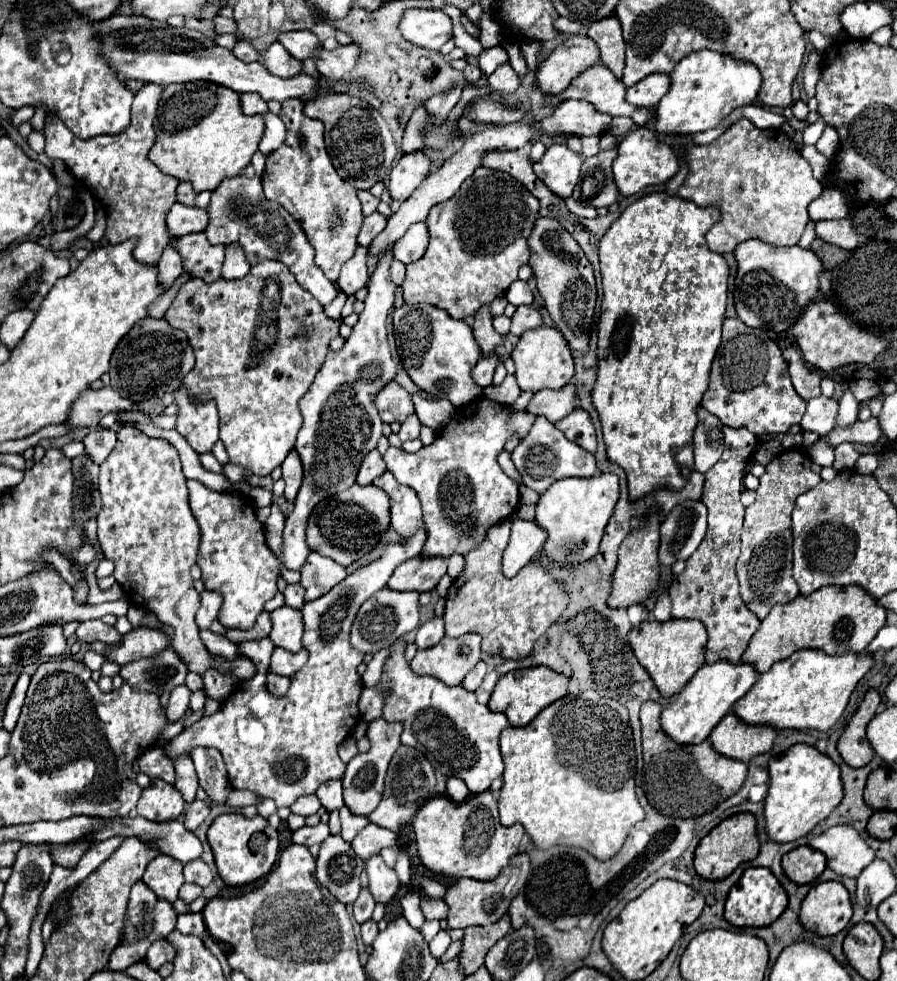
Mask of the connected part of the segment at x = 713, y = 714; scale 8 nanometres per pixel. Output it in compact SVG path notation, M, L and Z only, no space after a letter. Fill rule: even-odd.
M716 661L712 665L704 665L696 671L690 683L672 697L672 703L662 709L662 729L676 743L702 743L710 731L718 725L718 721L732 711L734 703L758 681L758 673L752 663L728 663Z

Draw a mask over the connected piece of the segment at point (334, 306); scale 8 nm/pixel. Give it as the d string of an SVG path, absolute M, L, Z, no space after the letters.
M338 291L336 299L334 299L330 305L324 307L324 313L326 313L328 317L332 317L332 319L340 319L340 313L342 313L344 303L346 303L346 295L344 295L344 291Z

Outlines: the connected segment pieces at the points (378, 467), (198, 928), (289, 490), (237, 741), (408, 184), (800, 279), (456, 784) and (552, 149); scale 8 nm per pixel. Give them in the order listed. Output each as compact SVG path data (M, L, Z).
M372 449L362 465L360 465L360 471L358 471L358 483L360 485L370 485L378 475L382 475L386 471L386 465L382 461L382 455L378 453L378 449Z
M182 913L182 915L178 915L176 929L184 935L196 935L196 937L204 937L204 933L206 933L206 925L204 925L200 913Z
M292 449L292 451L288 453L288 457L284 459L284 463L282 463L282 479L286 481L284 497L286 497L288 501L294 501L294 497L296 497L300 485L302 485L302 475L304 475L304 471L302 471L300 455L298 455L296 449Z
M422 523L412 537L402 539L398 543L386 543L382 549L382 555L376 561L372 561L364 567L358 567L354 573L350 573L346 579L342 579L332 591L328 591L320 599L310 601L302 607L302 615L304 615L304 623L306 623L304 649L308 649L310 659L296 673L296 677L290 685L290 691L284 697L274 697L266 687L266 670L269 670L270 655L275 648L272 641L266 637L260 641L240 643L238 645L240 652L250 658L257 667L258 673L248 681L240 681L236 691L226 701L222 701L222 705L218 707L218 711L214 715L204 715L200 721L196 721L188 729L184 729L178 737L174 737L172 743L166 747L168 749L166 755L176 757L182 753L190 753L192 747L214 747L222 753L222 759L228 769L228 777L230 777L230 785L234 789L248 789L260 797L270 797L276 801L278 807L288 807L298 797L314 793L324 781L342 777L346 763L342 763L338 757L338 745L352 733L352 727L360 721L358 699L362 693L362 679L358 675L358 665L362 663L364 653L356 651L350 645L352 621L354 621L360 605L368 597L372 597L376 591L386 587L392 571L400 563L422 553L426 535L428 533Z
M426 151L404 153L388 179L390 197L398 201L408 199L412 191L422 183L422 179L430 173L430 165L432 159L426 155Z
M760 239L742 241L734 251L738 261L736 273L736 311L738 317L750 325L772 331L786 331L804 313L804 307L812 303L820 291L820 275L824 273L822 259L812 249L774 247Z
M450 777L450 779L448 779L448 789L446 789L446 793L448 793L454 801L462 801L464 797L470 795L466 783L464 783L462 779L458 779L458 777Z
M554 143L546 149L544 157L534 163L534 173L552 193L566 199L580 179L582 161L582 155L570 151L564 143Z

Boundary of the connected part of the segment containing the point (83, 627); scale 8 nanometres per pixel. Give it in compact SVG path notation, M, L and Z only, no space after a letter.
M92 619L92 621L82 621L80 627L76 629L76 635L80 641L84 643L92 643L92 641L104 641L108 645L114 645L122 639L122 635L116 631L114 625L106 625L100 619Z

